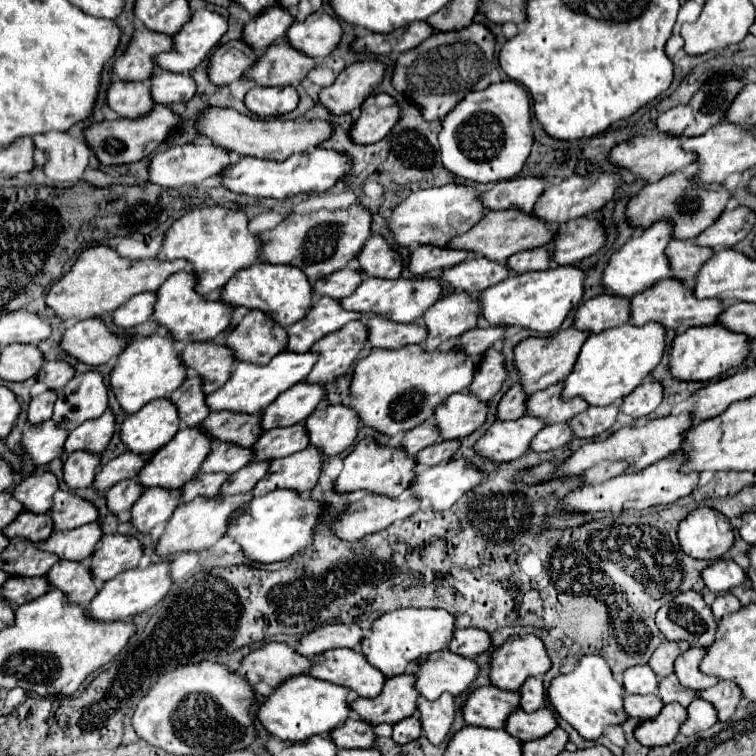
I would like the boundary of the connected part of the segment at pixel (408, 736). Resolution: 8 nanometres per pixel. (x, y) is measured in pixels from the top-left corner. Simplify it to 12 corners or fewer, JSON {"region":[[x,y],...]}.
{"region":[[417,714],[393,724],[393,740],[409,744],[421,734]]}

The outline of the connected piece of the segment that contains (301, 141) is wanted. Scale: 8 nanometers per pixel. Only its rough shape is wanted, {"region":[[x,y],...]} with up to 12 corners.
{"region":[[205,108],[197,132],[227,152],[285,160],[327,140],[321,120]]}

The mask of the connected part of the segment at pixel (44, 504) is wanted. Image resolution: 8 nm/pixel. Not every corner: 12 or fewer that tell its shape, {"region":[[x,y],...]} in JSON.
{"region":[[53,472],[25,478],[13,496],[29,512],[49,512],[59,480]]}

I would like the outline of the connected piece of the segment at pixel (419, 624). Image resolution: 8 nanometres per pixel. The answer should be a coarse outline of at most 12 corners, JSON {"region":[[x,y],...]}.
{"region":[[393,610],[361,640],[387,676],[449,646],[445,610]]}

